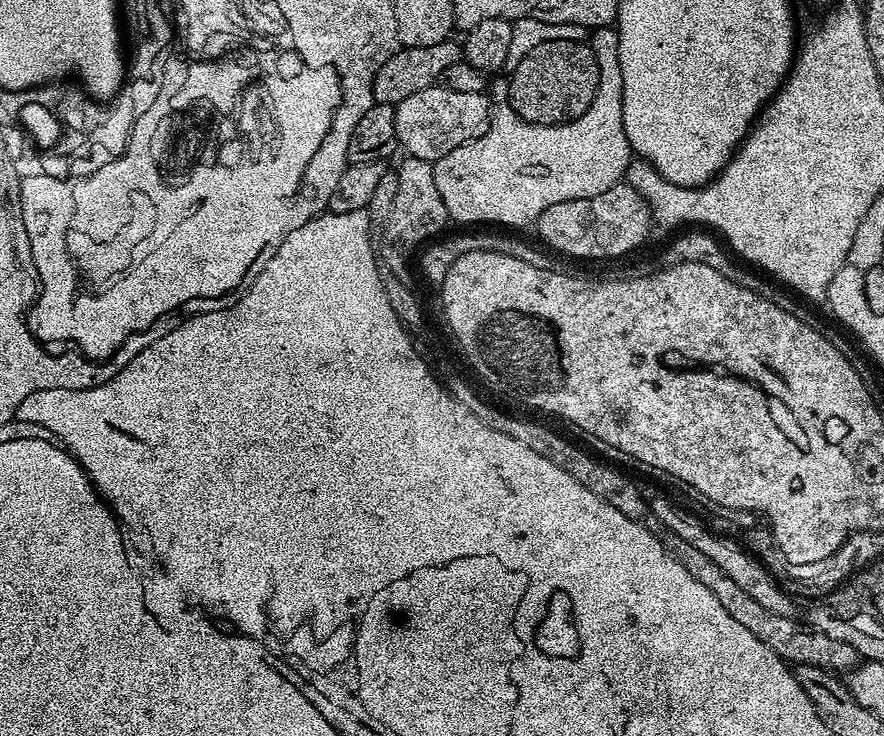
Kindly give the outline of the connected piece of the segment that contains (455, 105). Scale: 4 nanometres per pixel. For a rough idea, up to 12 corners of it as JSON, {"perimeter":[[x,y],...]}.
{"perimeter":[[431,86],[395,105],[396,139],[435,162],[488,128],[484,92]]}

